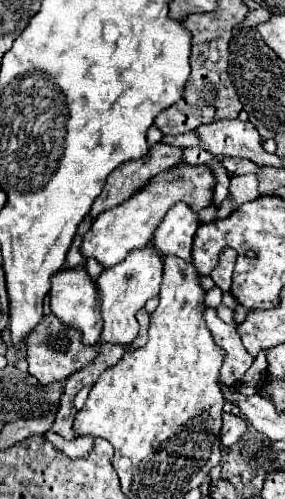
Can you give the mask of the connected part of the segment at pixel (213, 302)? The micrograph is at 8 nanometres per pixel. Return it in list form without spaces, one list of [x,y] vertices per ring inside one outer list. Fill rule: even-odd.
[[[215,286],[208,292],[206,292],[206,296],[204,298],[204,305],[206,308],[214,308],[216,309],[222,302],[223,292]]]

